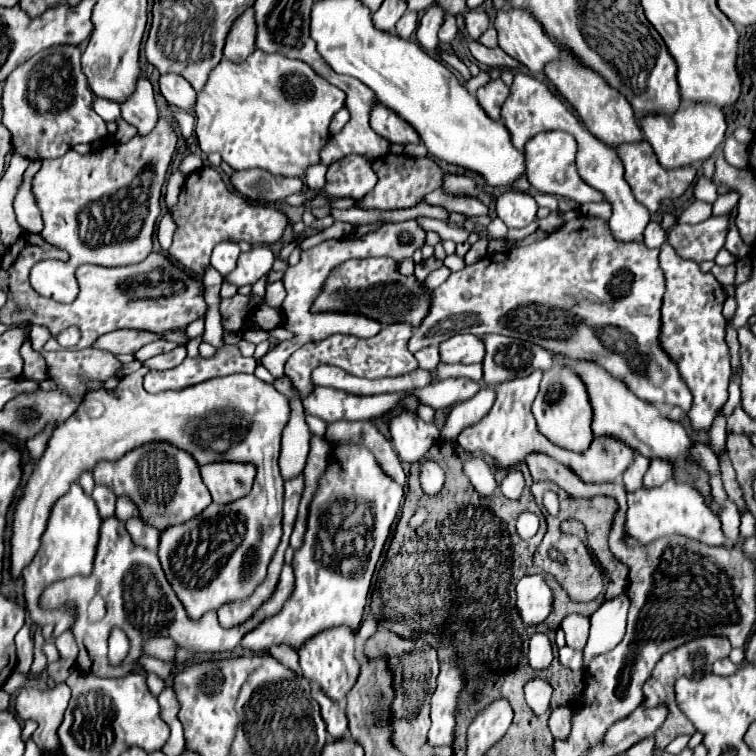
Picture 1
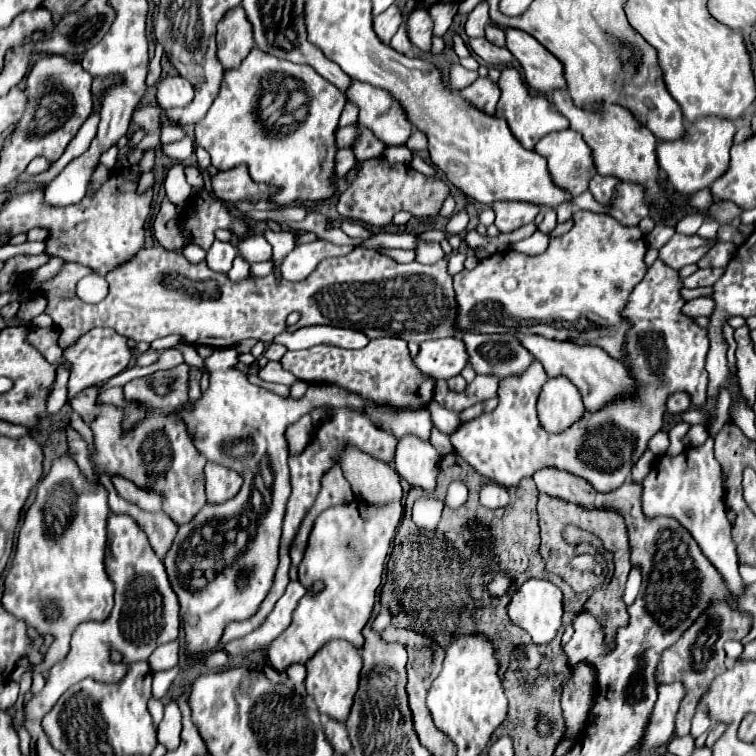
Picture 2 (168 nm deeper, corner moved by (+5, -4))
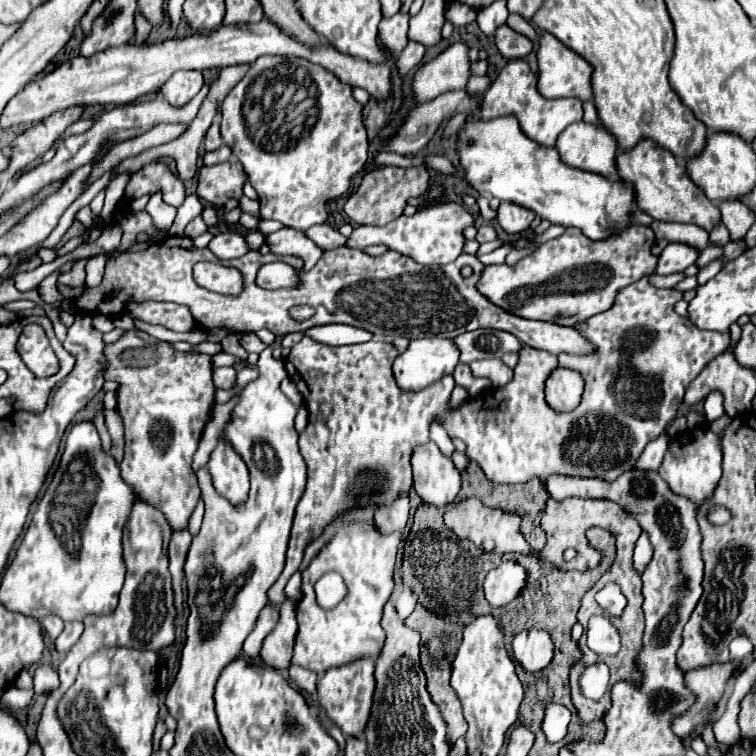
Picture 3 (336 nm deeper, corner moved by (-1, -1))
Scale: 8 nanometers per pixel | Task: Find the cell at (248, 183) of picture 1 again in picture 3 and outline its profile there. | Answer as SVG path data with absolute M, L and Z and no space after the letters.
M226 161L198 171L196 193L212 207L222 207L228 199L240 199L246 173L238 161Z

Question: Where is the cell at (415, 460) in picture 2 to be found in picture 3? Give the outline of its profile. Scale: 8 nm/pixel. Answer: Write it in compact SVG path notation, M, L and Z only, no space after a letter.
M426 443L414 449L414 491L420 499L434 507L446 507L454 503L460 491L460 471L452 459L442 455L436 443Z

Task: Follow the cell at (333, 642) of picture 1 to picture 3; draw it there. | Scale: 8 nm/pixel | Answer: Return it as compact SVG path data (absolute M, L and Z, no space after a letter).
M354 661L354 665L342 665L338 669L330 669L330 673L324 673L318 679L318 701L322 709L326 711L328 719L342 729L348 737L364 737L366 723L370 719L372 709L372 697L374 697L374 661Z

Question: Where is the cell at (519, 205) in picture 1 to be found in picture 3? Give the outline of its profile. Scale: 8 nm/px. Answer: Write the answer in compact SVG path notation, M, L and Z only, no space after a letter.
M506 201L506 203L500 203L500 207L498 207L498 221L506 233L526 231L530 227L532 219L534 219L534 213L530 213L530 209L522 209L516 203Z

